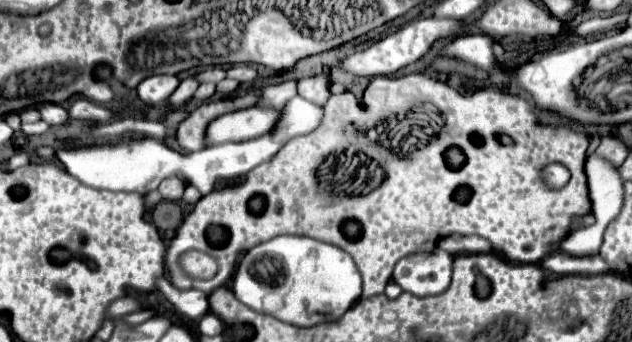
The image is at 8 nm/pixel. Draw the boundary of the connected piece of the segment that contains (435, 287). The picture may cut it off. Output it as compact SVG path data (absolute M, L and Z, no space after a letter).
M441 248L427 254L405 256L393 268L393 282L415 296L441 294L449 288L453 258L453 254Z

